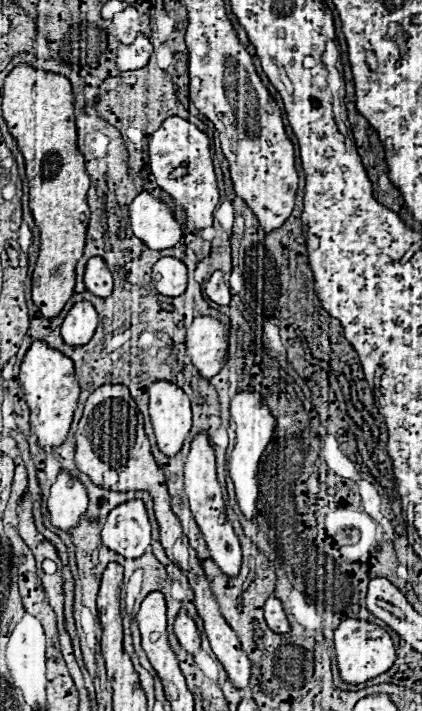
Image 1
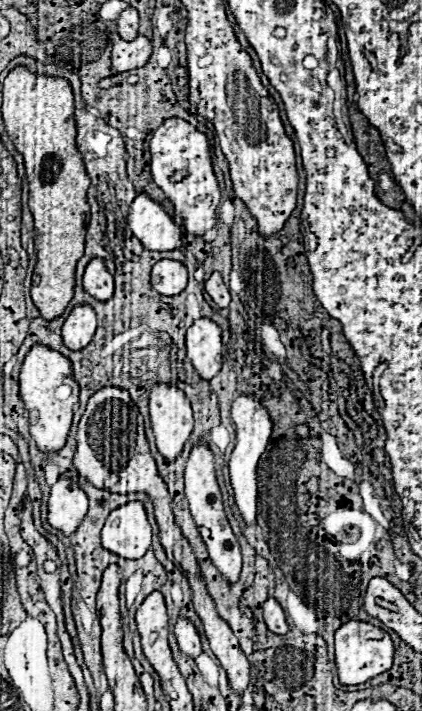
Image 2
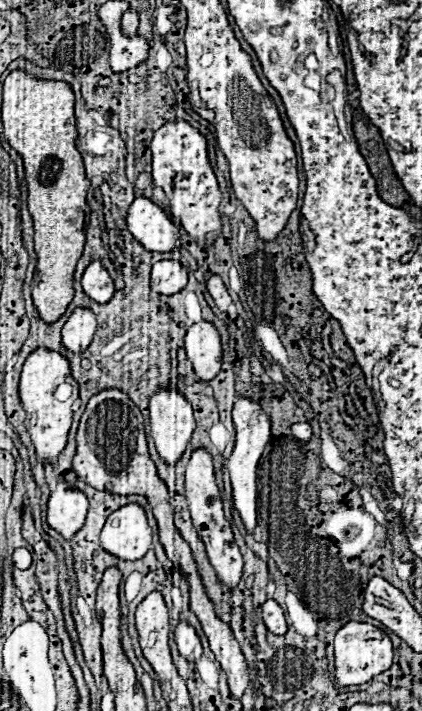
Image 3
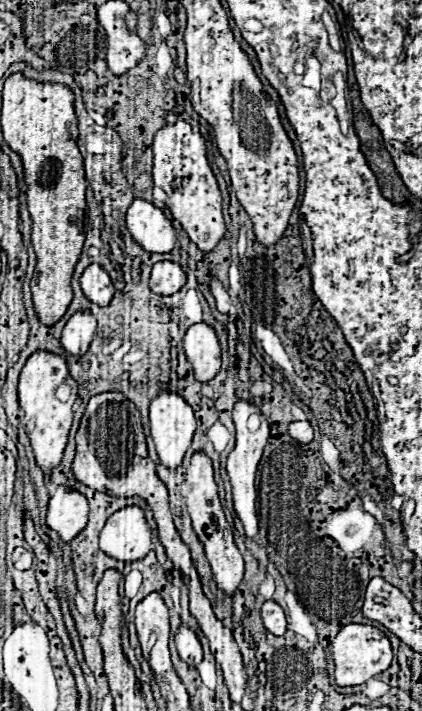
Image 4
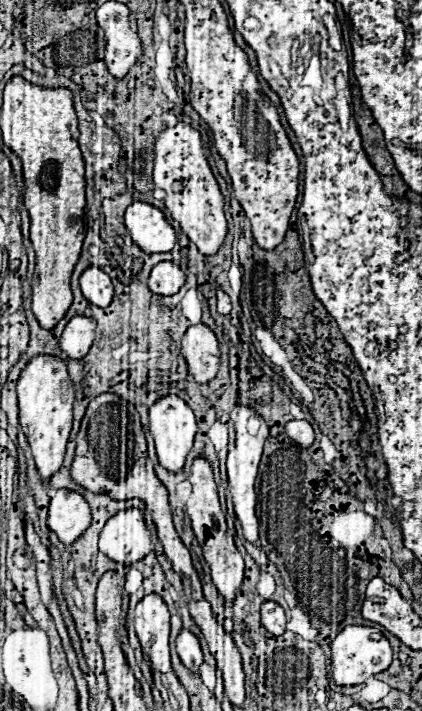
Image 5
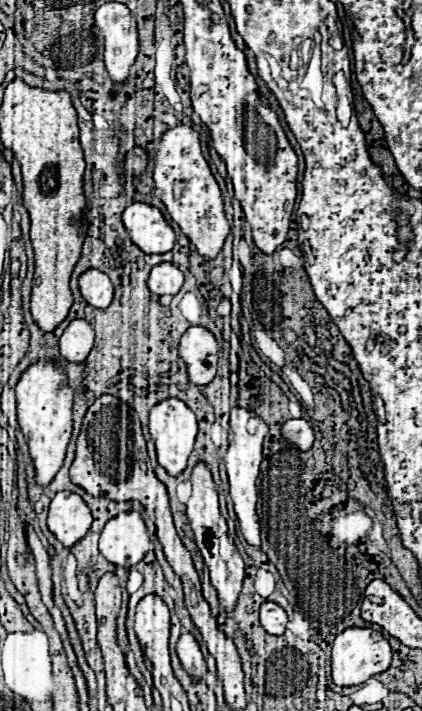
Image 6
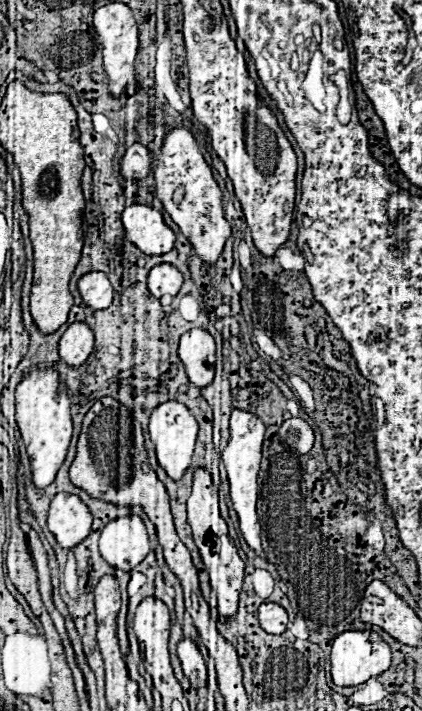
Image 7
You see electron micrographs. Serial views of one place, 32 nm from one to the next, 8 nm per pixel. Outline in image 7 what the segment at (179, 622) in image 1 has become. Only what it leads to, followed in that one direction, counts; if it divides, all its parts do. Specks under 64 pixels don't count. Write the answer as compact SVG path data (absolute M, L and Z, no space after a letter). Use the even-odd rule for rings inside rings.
M182 636L178 642L178 658L182 662L184 674L188 676L192 686L204 686L206 684L206 662L198 650L198 646L192 642L192 638Z

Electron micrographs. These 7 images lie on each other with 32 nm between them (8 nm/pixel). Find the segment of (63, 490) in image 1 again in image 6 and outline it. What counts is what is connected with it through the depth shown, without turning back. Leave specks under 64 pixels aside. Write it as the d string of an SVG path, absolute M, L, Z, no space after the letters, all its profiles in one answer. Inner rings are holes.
M58 492L50 502L48 528L56 538L70 548L80 540L92 524L92 514L82 496L72 492Z

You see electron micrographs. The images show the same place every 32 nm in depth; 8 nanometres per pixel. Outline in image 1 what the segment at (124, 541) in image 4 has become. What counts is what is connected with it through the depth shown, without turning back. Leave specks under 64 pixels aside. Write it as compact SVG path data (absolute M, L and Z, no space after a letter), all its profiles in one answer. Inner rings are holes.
M126 500L110 510L102 542L124 558L140 558L150 546L150 520L144 500Z

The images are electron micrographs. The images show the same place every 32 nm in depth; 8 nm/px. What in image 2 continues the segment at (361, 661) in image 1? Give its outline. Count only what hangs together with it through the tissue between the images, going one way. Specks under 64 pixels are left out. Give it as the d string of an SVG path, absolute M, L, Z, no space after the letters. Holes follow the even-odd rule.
M348 620L336 630L336 666L342 684L364 684L370 678L390 670L392 660L394 644L382 628L360 620Z

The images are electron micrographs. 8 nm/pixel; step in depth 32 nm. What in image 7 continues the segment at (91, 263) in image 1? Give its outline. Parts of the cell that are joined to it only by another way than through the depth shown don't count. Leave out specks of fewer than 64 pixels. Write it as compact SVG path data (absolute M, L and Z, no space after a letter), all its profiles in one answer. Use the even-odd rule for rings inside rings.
M88 272L78 280L78 290L84 302L94 310L106 310L112 304L112 284L104 272Z

